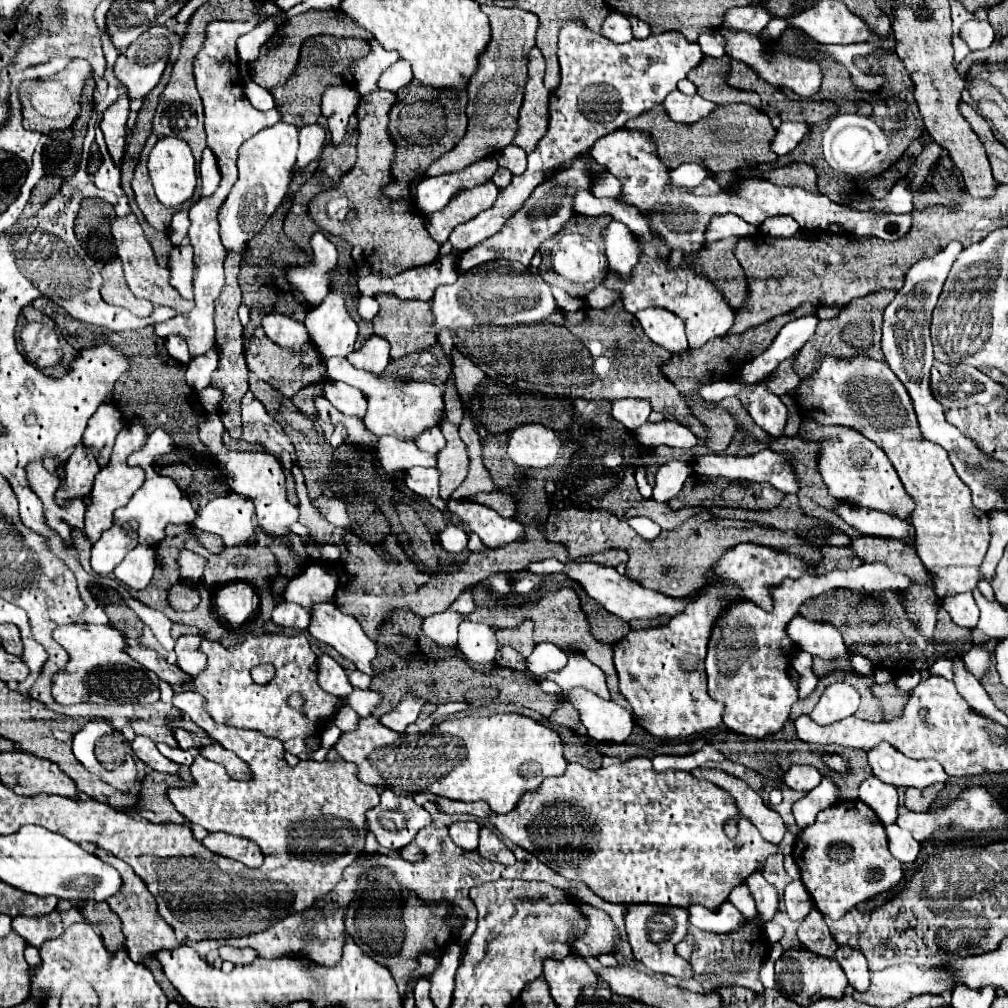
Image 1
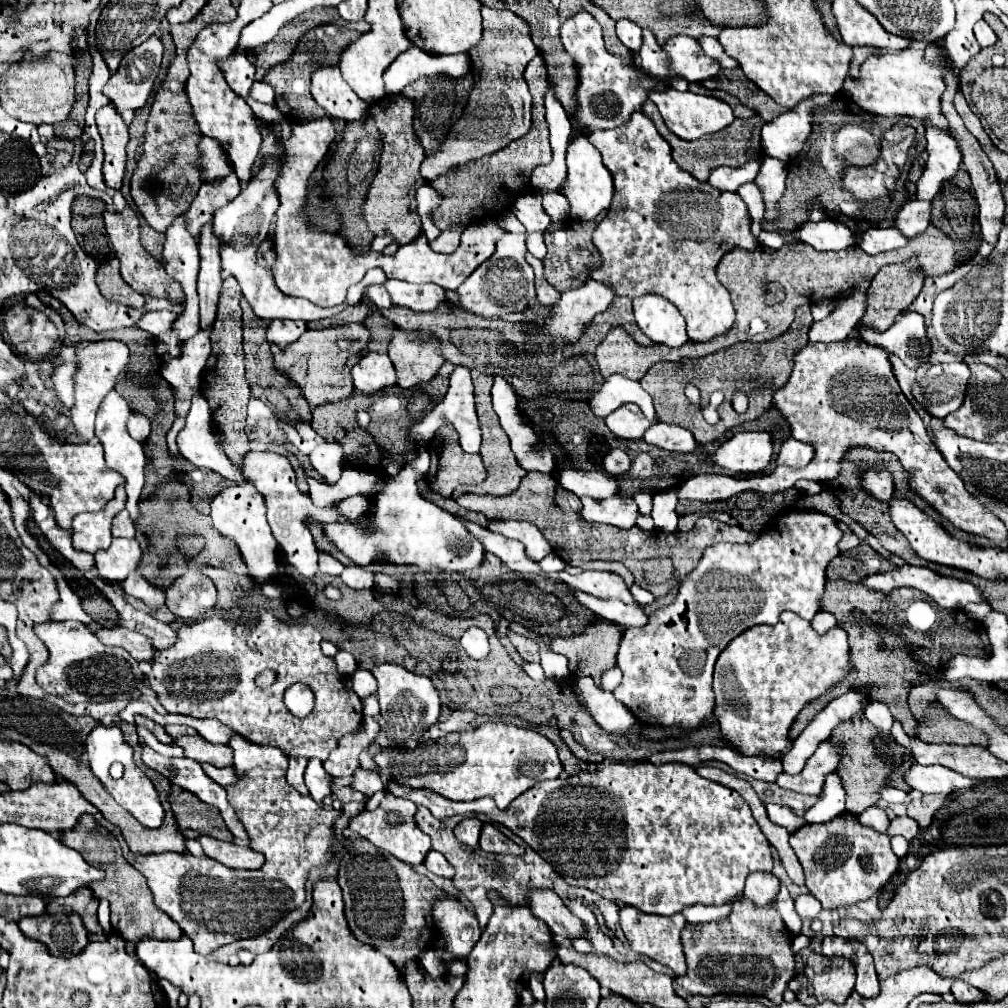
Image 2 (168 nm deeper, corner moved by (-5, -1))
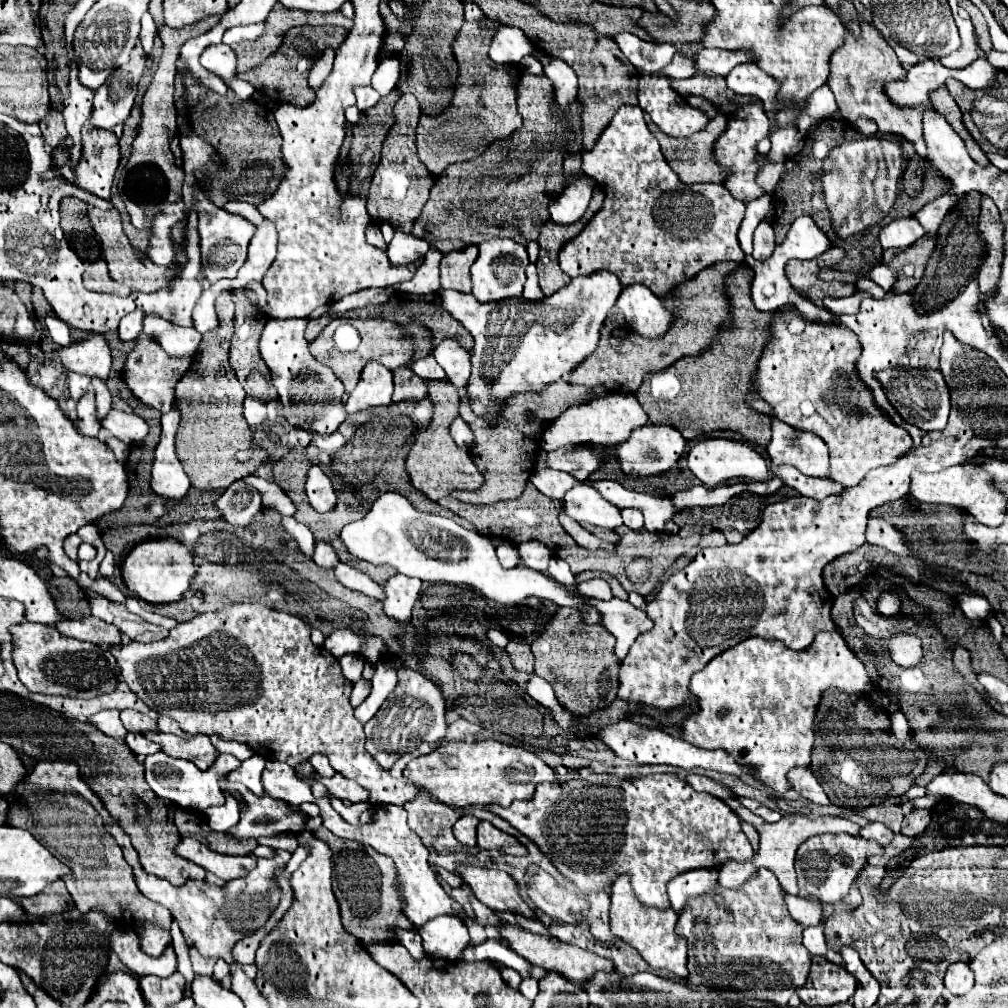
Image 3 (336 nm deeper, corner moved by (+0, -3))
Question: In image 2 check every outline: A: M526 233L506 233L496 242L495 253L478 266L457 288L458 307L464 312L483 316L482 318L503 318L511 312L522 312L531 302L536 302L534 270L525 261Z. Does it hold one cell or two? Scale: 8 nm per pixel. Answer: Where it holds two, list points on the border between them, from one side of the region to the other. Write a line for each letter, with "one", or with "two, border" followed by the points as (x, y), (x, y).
A: one

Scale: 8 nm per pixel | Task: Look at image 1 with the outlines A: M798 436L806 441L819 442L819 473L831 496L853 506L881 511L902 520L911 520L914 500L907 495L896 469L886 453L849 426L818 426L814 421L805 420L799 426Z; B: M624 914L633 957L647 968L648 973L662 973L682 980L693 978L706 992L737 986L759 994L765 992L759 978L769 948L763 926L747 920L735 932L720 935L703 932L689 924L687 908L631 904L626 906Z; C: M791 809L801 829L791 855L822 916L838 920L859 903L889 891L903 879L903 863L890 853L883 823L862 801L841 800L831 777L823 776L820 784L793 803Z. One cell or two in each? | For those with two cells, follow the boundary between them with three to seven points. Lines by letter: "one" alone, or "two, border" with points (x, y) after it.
A: one
B: two, border (689, 924), (685, 935), (674, 946), (674, 949), (690, 965), (693, 977)
C: two, border (840, 800), (822, 810), (811, 824), (801, 829)

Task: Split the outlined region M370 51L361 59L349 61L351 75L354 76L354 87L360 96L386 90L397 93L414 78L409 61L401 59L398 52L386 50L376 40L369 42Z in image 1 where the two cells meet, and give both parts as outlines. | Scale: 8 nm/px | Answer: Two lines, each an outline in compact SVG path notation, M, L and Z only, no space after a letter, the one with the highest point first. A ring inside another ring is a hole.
M376 38L371 39L369 45L370 51L365 57L349 61L349 69L355 81L353 89L360 96L377 91L382 72L401 58L398 52L383 49Z
M400 58L382 72L377 83L377 90L386 90L395 94L411 83L413 78L410 62Z

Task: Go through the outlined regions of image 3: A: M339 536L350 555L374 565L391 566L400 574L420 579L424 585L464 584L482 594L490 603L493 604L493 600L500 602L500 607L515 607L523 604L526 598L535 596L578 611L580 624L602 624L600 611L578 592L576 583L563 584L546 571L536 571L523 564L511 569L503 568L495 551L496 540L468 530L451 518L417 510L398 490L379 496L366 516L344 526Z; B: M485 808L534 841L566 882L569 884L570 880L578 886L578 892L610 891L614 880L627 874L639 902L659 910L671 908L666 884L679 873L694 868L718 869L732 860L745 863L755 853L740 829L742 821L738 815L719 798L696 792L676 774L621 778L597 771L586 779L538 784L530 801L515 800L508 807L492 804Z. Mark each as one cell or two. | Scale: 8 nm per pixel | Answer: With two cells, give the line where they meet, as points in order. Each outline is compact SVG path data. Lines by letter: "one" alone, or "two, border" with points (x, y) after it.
A: one
B: one

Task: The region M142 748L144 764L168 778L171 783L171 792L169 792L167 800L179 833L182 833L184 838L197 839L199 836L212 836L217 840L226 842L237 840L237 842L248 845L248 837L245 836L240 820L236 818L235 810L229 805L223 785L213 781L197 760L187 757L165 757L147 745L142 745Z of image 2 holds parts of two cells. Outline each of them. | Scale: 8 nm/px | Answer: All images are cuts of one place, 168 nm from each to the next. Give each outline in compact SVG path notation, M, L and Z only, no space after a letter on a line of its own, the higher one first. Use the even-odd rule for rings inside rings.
M142 745L142 748L142 761L148 768L162 774L165 778L168 778L170 783L193 792L202 802L217 807L218 810L220 810L221 817L224 818L224 821L227 824L227 828L232 832L234 839L237 840L237 842L248 845L248 837L245 836L244 828L240 825L240 820L236 818L235 810L229 805L223 785L219 785L217 782L213 781L204 769L201 768L201 765L197 760L187 757L165 757L162 756L162 754L155 752L155 750L152 750L151 747L147 745Z
M170 784L167 800L177 823L179 833L184 838L197 839L199 836L212 836L217 840L234 841L224 818L217 807L199 800L193 792Z

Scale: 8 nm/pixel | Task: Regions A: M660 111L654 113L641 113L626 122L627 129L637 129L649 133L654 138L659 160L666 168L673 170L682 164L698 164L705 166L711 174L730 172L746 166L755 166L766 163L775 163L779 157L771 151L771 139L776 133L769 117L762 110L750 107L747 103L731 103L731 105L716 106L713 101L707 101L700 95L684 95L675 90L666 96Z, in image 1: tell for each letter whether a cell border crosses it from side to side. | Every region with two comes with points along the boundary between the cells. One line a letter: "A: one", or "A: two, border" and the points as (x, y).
A: two, border (717, 106), (713, 111), (695, 123), (688, 125), (671, 120), (663, 111), (664, 109)

